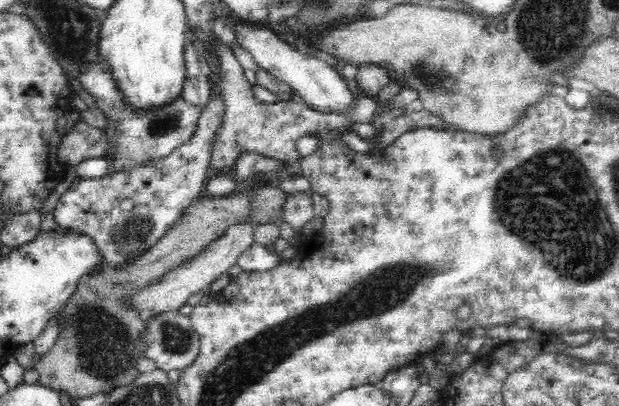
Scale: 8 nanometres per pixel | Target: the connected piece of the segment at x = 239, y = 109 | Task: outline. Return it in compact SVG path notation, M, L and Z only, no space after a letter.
M219 44L217 56L219 56L220 75L222 75L218 87L220 87L220 95L224 101L224 121L212 147L210 161L212 175L218 172L228 172L241 151L254 151L259 155L280 159L293 165L295 161L301 159L296 144L299 139L306 136L313 137L317 131L325 130L338 130L341 135L350 131L356 123L371 122L371 115L377 108L376 99L365 95L359 96L352 110L346 114L319 112L307 106L305 102L302 108L297 110L292 109L291 105L286 105L283 99L276 104L266 102L260 94L255 93L256 88L245 80L244 70L229 46Z

